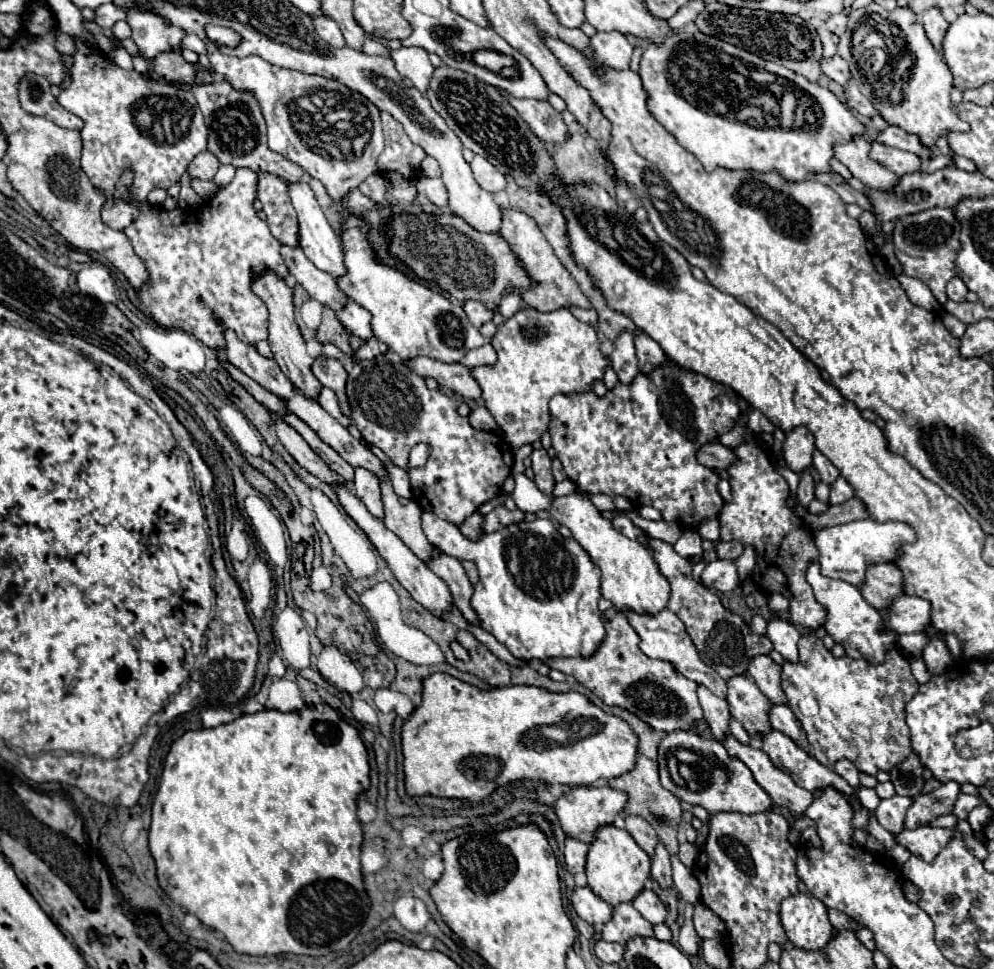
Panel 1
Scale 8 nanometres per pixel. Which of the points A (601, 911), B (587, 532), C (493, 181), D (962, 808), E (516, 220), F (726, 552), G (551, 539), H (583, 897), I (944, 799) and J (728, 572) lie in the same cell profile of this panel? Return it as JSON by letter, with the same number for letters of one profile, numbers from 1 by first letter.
{"A":1,"B":2,"C":3,"D":4,"E":5,"F":6,"G":7,"H":1,"I":8,"J":9}

